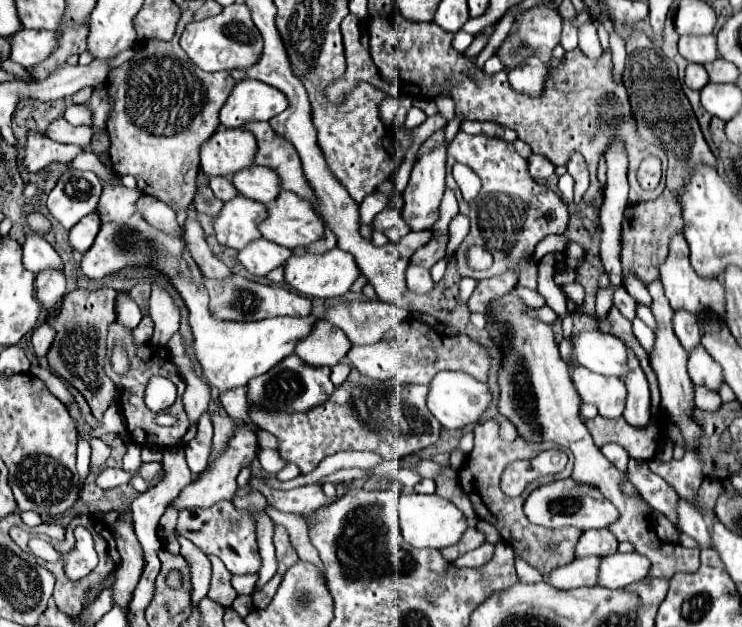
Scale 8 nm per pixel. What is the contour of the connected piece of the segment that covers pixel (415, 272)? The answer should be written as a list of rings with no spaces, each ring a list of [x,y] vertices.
[[[412,264],[408,266],[406,280],[408,280],[410,292],[414,292],[414,294],[428,294],[434,288],[434,280],[432,280],[430,272],[424,270],[424,268],[416,268]]]

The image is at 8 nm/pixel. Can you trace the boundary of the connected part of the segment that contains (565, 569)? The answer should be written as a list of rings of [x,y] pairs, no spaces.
[[[596,556],[588,558],[576,558],[570,564],[554,568],[550,574],[544,576],[544,582],[558,588],[558,590],[572,590],[580,586],[594,586],[596,584],[596,568],[598,568]]]

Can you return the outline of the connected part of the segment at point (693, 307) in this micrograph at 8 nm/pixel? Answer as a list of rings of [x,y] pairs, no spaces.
[[[674,234],[670,240],[670,252],[666,262],[660,266],[660,282],[664,286],[664,294],[670,300],[670,306],[676,308],[688,308],[694,316],[712,312],[720,318],[724,318],[724,288],[718,278],[702,278],[696,274],[696,270],[690,266],[688,260],[688,244],[682,234]]]

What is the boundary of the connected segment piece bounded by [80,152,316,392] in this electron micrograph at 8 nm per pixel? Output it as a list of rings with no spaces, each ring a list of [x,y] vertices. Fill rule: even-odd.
[[[108,152],[100,154],[98,158],[110,172],[110,180],[104,180],[104,192],[96,208],[102,226],[92,248],[84,254],[80,262],[82,274],[90,280],[102,280],[106,276],[118,274],[120,270],[138,266],[146,266],[158,274],[164,274],[170,284],[178,290],[188,308],[188,322],[194,334],[194,356],[202,366],[204,378],[218,392],[228,392],[238,386],[246,386],[250,378],[268,372],[280,360],[290,356],[294,352],[296,342],[310,332],[316,318],[308,316],[304,320],[296,320],[290,316],[280,316],[258,322],[230,322],[214,318],[208,308],[210,296],[204,286],[204,274],[192,258],[186,238],[176,238],[154,228],[136,208],[136,202],[144,196],[144,192],[140,192],[138,188],[126,188],[122,184],[122,180],[112,172]]]

